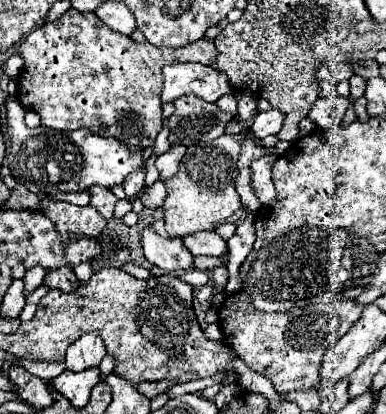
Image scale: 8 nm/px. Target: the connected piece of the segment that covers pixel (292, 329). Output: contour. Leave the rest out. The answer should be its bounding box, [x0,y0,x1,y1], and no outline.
[219,294,361,394]

